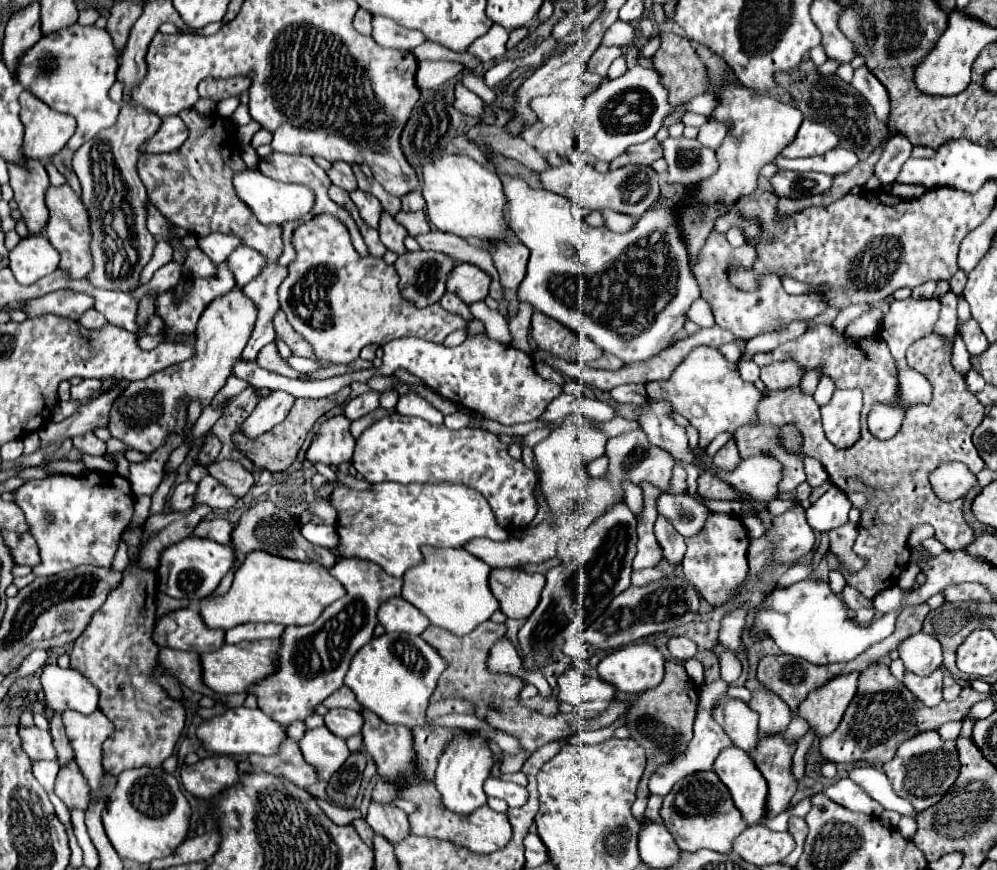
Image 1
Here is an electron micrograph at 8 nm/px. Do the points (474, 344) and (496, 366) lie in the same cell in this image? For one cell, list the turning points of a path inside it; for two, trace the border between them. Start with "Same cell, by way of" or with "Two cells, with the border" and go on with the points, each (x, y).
Same cell, by way of (486, 362)

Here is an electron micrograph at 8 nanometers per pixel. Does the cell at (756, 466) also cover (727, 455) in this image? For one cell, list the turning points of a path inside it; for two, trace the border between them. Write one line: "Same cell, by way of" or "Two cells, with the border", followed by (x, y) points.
Two cells, with the border (712, 465), (714, 468), (718, 468), (718, 470), (733, 472), (739, 466), (739, 463), (742, 460)

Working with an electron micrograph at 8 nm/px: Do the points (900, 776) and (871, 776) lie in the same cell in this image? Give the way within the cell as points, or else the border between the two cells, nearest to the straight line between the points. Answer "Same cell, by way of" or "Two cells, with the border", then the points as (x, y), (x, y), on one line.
Two cells, with the border (882, 769), (891, 780), (896, 796), (911, 802), (912, 808), (915, 808), (918, 812)

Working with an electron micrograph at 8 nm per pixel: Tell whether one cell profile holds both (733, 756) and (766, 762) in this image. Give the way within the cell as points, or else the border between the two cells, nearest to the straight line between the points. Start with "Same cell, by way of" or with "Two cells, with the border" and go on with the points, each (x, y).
Two cells, with the border (748, 752), (753, 763), (763, 774), (769, 786), (767, 818)

